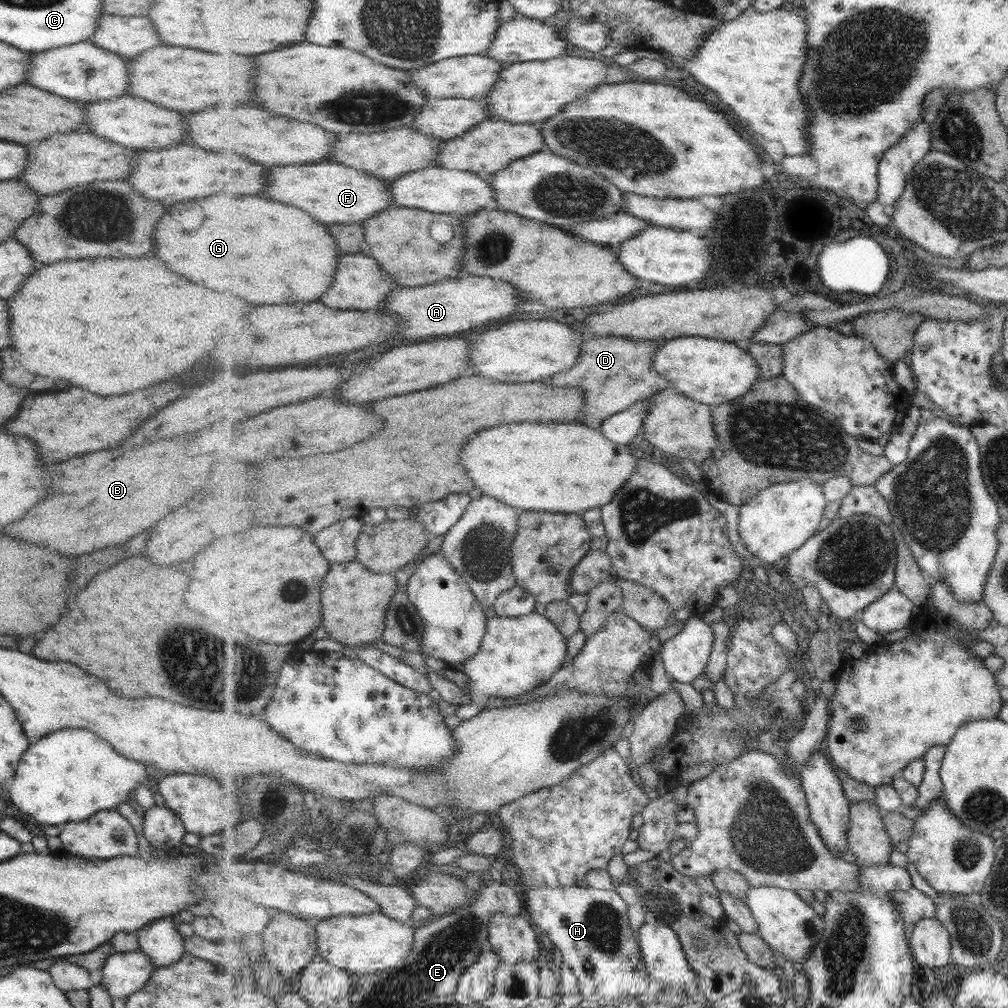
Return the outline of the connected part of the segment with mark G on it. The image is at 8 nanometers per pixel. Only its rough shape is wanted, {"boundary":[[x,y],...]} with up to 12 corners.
{"boundary":[[173,206],[155,256],[251,304],[315,302],[338,244],[310,212]]}

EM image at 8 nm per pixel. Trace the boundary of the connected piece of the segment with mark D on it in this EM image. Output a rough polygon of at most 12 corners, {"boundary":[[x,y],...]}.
{"boundary":[[591,337],[547,382],[586,391],[580,422],[599,428],[674,384],[661,342]]}

